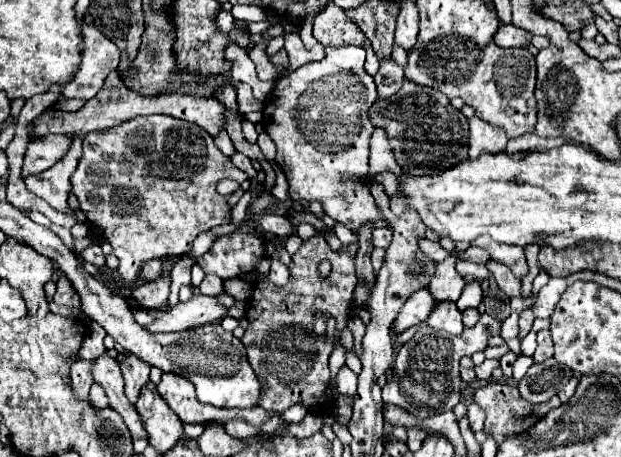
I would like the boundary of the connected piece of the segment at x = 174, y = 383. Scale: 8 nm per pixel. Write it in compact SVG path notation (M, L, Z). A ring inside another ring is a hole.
M165 372L161 382L157 384L159 394L165 398L165 402L169 404L169 408L183 420L189 424L203 424L207 420L221 420L227 422L231 420L231 410L221 410L215 406L207 406L203 402L197 400L195 396L195 384L191 384L187 378L173 374L173 372Z

